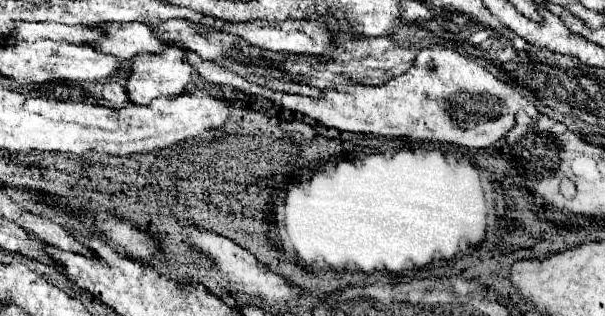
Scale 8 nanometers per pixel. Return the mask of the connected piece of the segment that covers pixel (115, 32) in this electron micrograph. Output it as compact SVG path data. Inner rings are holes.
M100 24L102 30L106 30L106 38L102 42L96 42L94 46L102 52L110 52L116 56L122 56L124 60L134 58L142 52L154 52L168 48L170 42L162 40L152 26L146 24Z

